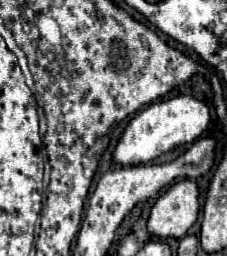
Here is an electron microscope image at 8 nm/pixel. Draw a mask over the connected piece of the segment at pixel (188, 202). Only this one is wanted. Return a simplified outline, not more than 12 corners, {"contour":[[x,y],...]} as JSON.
{"contour":[[183,179],[151,207],[147,231],[181,239],[199,215],[199,189]]}

